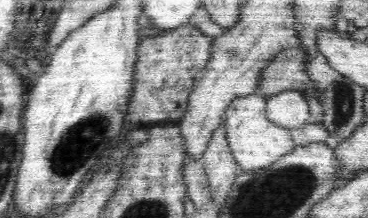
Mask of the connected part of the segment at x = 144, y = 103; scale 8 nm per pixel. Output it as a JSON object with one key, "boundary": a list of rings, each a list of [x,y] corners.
{"boundary":[[[190,23],[155,37],[143,37],[135,63],[127,119],[134,124],[178,123],[186,113],[196,74],[208,63],[213,39]]]}

